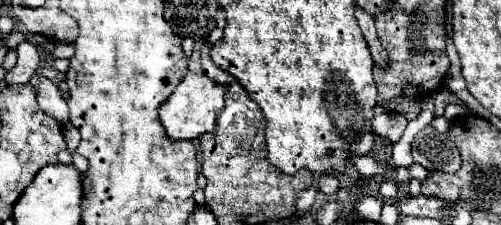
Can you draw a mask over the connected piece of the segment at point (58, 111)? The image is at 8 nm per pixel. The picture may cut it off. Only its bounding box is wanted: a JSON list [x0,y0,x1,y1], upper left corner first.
[29,73,69,125]

